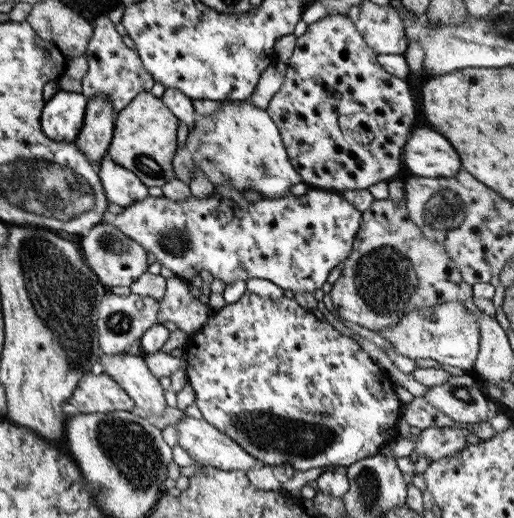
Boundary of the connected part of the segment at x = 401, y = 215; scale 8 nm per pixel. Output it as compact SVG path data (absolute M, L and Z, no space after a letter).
M375 199L367 210L361 213L361 224L354 238L351 252L343 261L338 281L331 286L329 296L340 318L355 322L369 330L380 332L421 306L439 306L442 302L465 302L473 296L472 286L462 279L446 248L429 240L423 231L410 219L406 202L391 199Z

